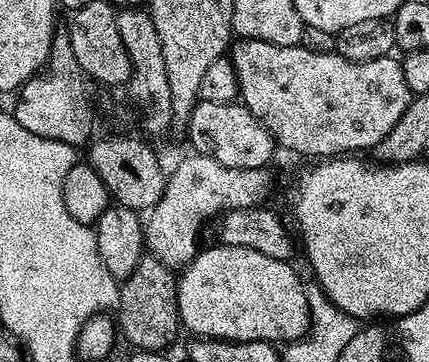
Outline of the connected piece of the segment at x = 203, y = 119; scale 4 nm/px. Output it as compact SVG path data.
M201 101L193 109L186 124L188 139L195 150L206 157L214 157L214 161L222 161L222 165L230 165L230 169L267 168L272 154L278 151L275 137L246 109L243 103L215 104L212 101Z

